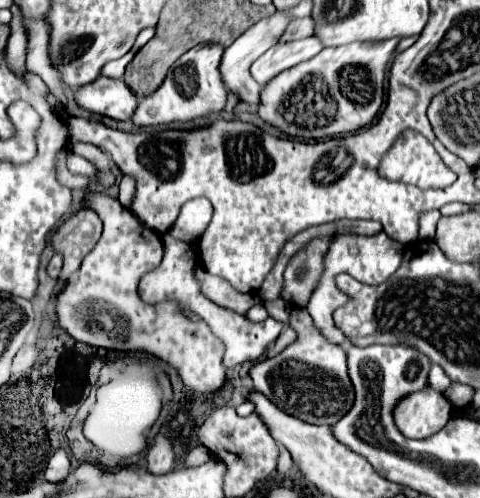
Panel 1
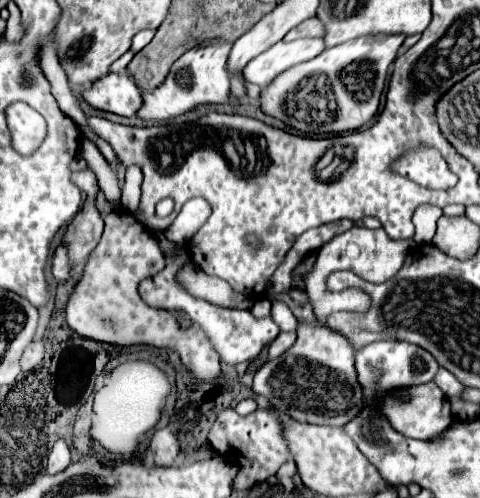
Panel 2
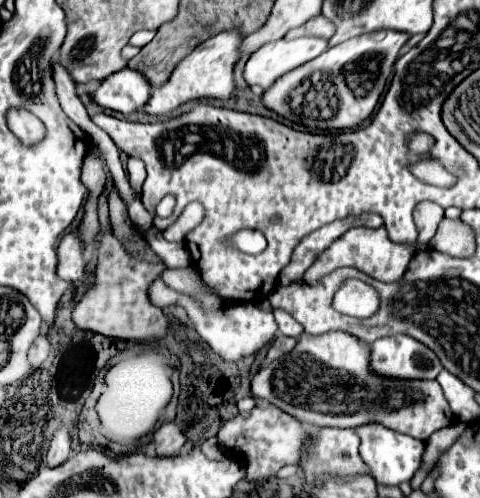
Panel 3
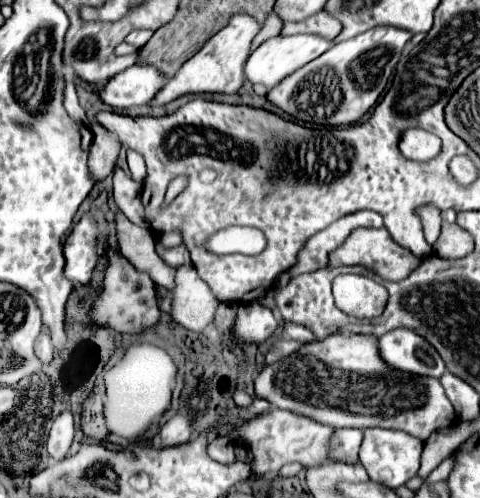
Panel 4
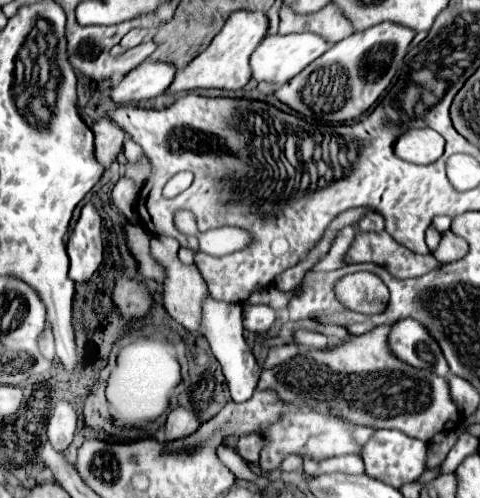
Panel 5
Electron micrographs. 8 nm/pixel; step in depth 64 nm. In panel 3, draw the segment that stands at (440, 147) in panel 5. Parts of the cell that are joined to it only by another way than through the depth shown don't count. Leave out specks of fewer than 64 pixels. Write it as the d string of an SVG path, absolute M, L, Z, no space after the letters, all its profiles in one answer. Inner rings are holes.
M416 134L410 140L410 150L416 152L418 156L426 156L430 152L430 146L432 146L432 138L426 136L426 134Z

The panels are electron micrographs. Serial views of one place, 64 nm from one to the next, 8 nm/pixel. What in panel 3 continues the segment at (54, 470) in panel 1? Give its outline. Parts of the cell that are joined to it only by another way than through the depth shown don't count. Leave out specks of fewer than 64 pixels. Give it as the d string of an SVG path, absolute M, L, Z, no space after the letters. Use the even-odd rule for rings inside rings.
M62 426L56 430L56 434L52 438L46 462L50 468L56 468L56 466L64 464L64 460L68 460L68 458L70 458L70 432L68 432L68 426Z

